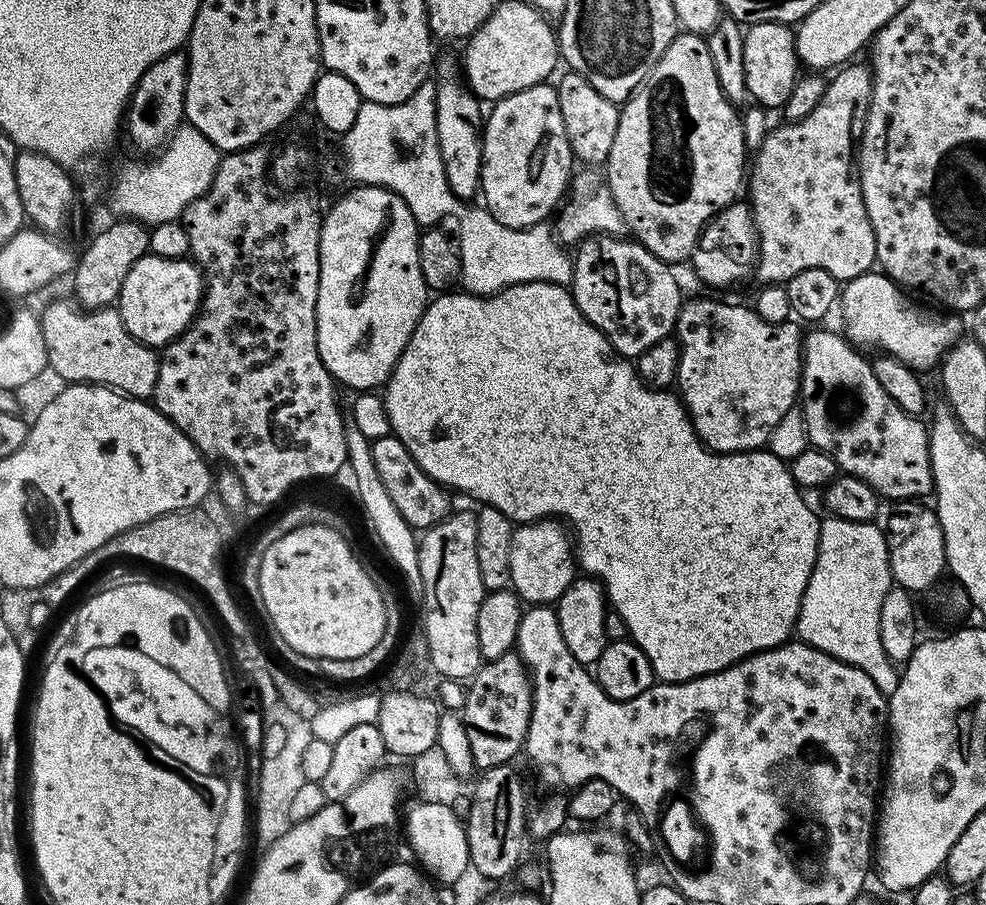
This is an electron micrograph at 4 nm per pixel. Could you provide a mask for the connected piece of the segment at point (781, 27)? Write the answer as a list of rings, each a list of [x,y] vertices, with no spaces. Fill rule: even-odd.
[[[756,23],[749,25],[743,35],[745,84],[749,97],[765,109],[781,109],[800,72],[795,33],[785,24]]]

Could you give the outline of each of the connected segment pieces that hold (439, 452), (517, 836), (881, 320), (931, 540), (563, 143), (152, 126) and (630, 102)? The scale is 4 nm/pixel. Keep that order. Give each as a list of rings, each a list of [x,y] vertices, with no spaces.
[[[539,280],[515,284],[492,296],[473,296],[463,290],[449,290],[437,295],[425,308],[391,378],[383,385],[382,399],[391,435],[404,443],[431,480],[437,480],[453,493],[465,492],[481,505],[496,507],[513,522],[559,518],[570,525],[579,567],[604,585],[611,611],[622,618],[632,643],[646,654],[657,681],[681,684],[697,680],[699,676],[721,672],[756,652],[789,643],[806,582],[810,582],[811,571],[815,568],[821,524],[821,517],[815,516],[811,506],[804,501],[805,493],[797,487],[789,465],[767,450],[717,454],[705,448],[679,395],[672,390],[647,386],[640,379],[633,361],[617,354],[606,334],[581,314],[565,285]]]
[[[503,764],[485,769],[479,775],[481,778],[474,788],[468,816],[466,815],[464,820],[469,863],[474,865],[490,882],[500,880],[511,873],[513,875],[523,859],[521,856],[524,840],[526,841],[528,805],[526,806],[522,778],[514,769],[512,764]]]
[[[873,270],[847,281],[838,304],[841,309],[844,307],[844,332],[850,344],[860,348],[880,348],[885,351],[885,355],[899,360],[913,371],[923,372],[926,368],[933,369],[943,359],[945,352],[961,339],[961,319],[954,314],[942,316],[930,310],[922,310],[907,296],[888,276]]]
[[[899,501],[895,503],[891,508],[890,516],[884,523],[884,531],[886,540],[888,541],[889,550],[889,566],[891,568],[891,574],[893,581],[901,588],[909,592],[921,592],[931,589],[941,578],[940,574],[945,573],[946,570],[946,558],[944,548],[944,536],[939,522],[939,518],[936,515],[933,507],[922,505],[924,503],[919,501]]]
[[[551,83],[535,84],[526,90],[518,90],[491,105],[492,113],[487,113],[484,121],[484,161],[480,171],[480,192],[484,200],[483,207],[502,226],[511,228],[529,228],[545,223],[548,215],[561,207],[570,181],[574,175],[574,157],[563,125],[562,107],[559,105],[556,88]]]
[[[184,50],[171,52],[158,58],[158,62],[154,62],[154,66],[150,66],[146,74],[142,74],[126,109],[126,132],[128,128],[129,138],[138,147],[159,149],[172,133],[181,127],[184,120],[187,81],[188,53]]]
[[[692,32],[677,34],[666,46],[666,54],[658,58],[654,70],[632,91],[619,111],[617,134],[606,163],[610,194],[637,244],[659,260],[687,261],[709,220],[733,204],[746,184],[742,116],[719,85],[707,39]]]

